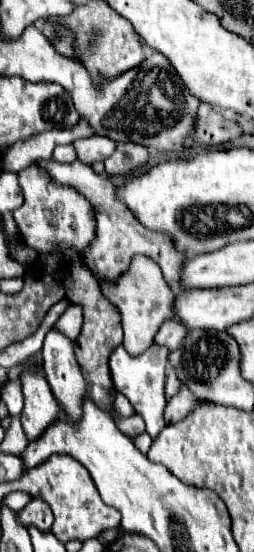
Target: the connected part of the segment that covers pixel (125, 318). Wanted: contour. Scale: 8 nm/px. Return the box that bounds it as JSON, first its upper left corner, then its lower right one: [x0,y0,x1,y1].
[99,255,173,357]

